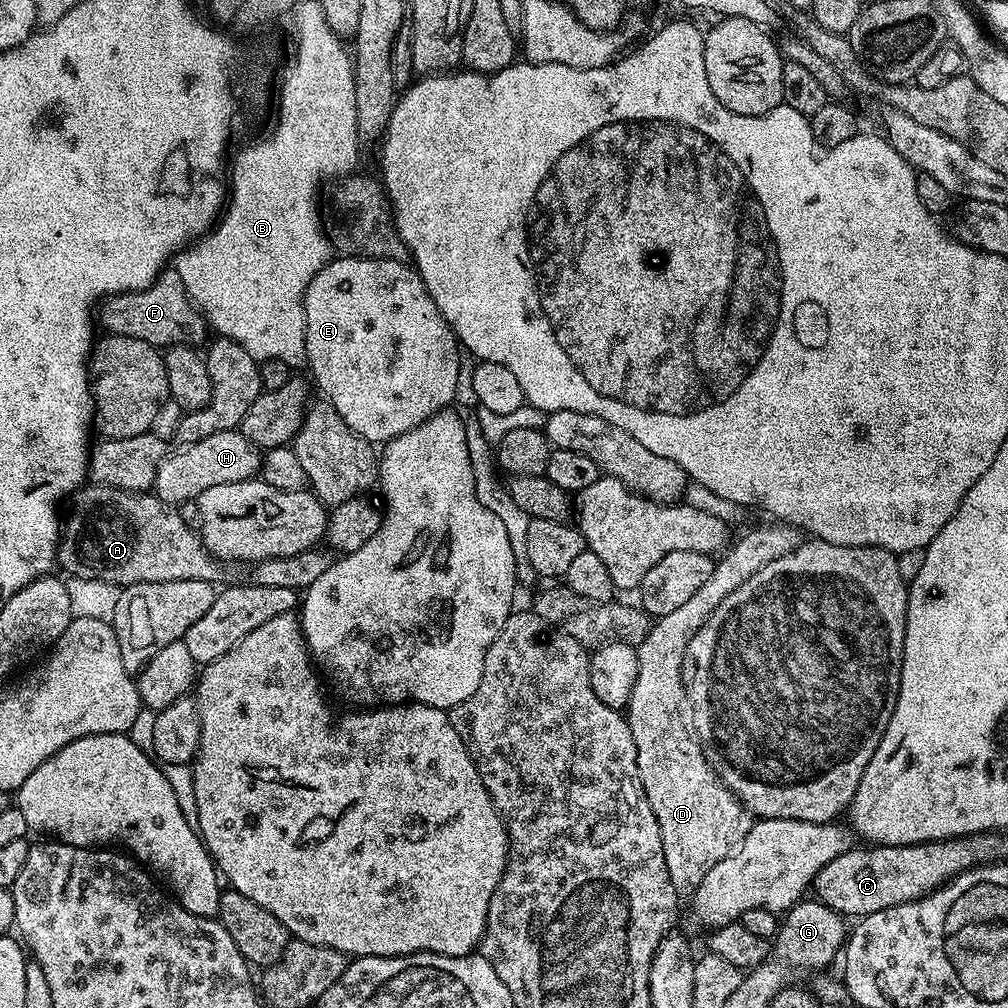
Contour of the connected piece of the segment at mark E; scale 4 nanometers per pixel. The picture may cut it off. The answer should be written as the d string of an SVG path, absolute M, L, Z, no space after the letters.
M345 256L333 258L325 263L321 272L313 278L304 292L304 317L306 318L306 350L308 351L307 367L312 367L311 379L321 388L323 399L338 410L342 422L354 430L363 440L373 446L383 445L396 436L406 434L418 427L423 420L429 420L435 412L443 412L456 396L456 387L460 384L460 352L456 334L444 321L444 315L438 310L434 298L426 290L420 273L415 267L398 260L373 260L363 256Z

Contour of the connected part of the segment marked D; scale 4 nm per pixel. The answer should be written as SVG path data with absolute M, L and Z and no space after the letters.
M768 522L772 524L764 524L761 528L752 528L740 541L733 543L731 547L727 549L715 561L710 578L706 578L704 585L692 595L691 598L686 601L682 606L678 606L678 610L673 610L671 614L666 614L665 616L659 617L649 627L646 638L641 644L636 648L636 657L638 658L638 678L634 678L634 690L630 694L628 703L626 705L626 719L628 725L630 726L630 734L634 734L634 746L636 747L636 753L638 754L638 768L639 777L642 778L643 789L646 790L647 801L650 802L651 810L654 811L654 816L659 822L659 832L662 834L663 838L663 853L666 854L666 866L669 871L671 884L674 886L676 892L682 896L688 896L693 893L703 880L704 876L718 864L718 862L726 859L732 853L737 850L742 841L745 840L747 832L751 829L754 820L751 812L741 803L739 799L721 781L718 779L716 772L711 766L709 766L708 759L705 757L703 751L701 751L699 743L691 735L688 736L686 733L680 729L680 708L682 712L682 705L685 703L684 698L684 683L682 682L682 662L684 661L684 651L686 646L690 642L690 638L697 632L697 630L704 625L706 618L712 613L718 606L718 602L722 602L722 598L726 594L730 594L734 590L738 590L738 586L742 586L742 582L746 582L746 578L750 578L750 574L754 574L762 566L766 566L766 562L774 562L774 558L782 558L782 554L790 554L797 548L802 542L802 532L801 529L796 528L792 524L786 524L783 522Z

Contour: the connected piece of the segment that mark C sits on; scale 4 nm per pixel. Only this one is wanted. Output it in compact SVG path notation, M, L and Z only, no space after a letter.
M993 830L927 844L855 846L826 863L813 880L812 888L821 903L845 918L878 914L878 910L927 896L970 868L999 861L1000 836L999 831Z

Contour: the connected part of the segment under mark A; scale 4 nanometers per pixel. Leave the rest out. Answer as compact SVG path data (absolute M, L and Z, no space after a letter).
M99 482L91 486L93 488L85 487L71 497L72 509L62 520L56 558L59 567L64 567L69 577L105 580L121 586L142 582L205 580L214 586L231 586L247 581L258 586L306 590L318 582L320 575L334 562L333 557L314 547L286 558L257 560L247 572L243 563L225 562L211 556L199 531L182 522L179 507L148 492L127 492Z

